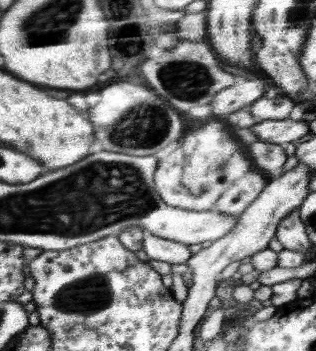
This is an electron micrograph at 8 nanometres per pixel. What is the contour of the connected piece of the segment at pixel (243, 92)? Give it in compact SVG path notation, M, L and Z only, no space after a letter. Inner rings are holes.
M255 75L239 79L237 83L224 91L220 91L211 103L211 117L226 119L232 112L248 107L263 97L266 76Z

